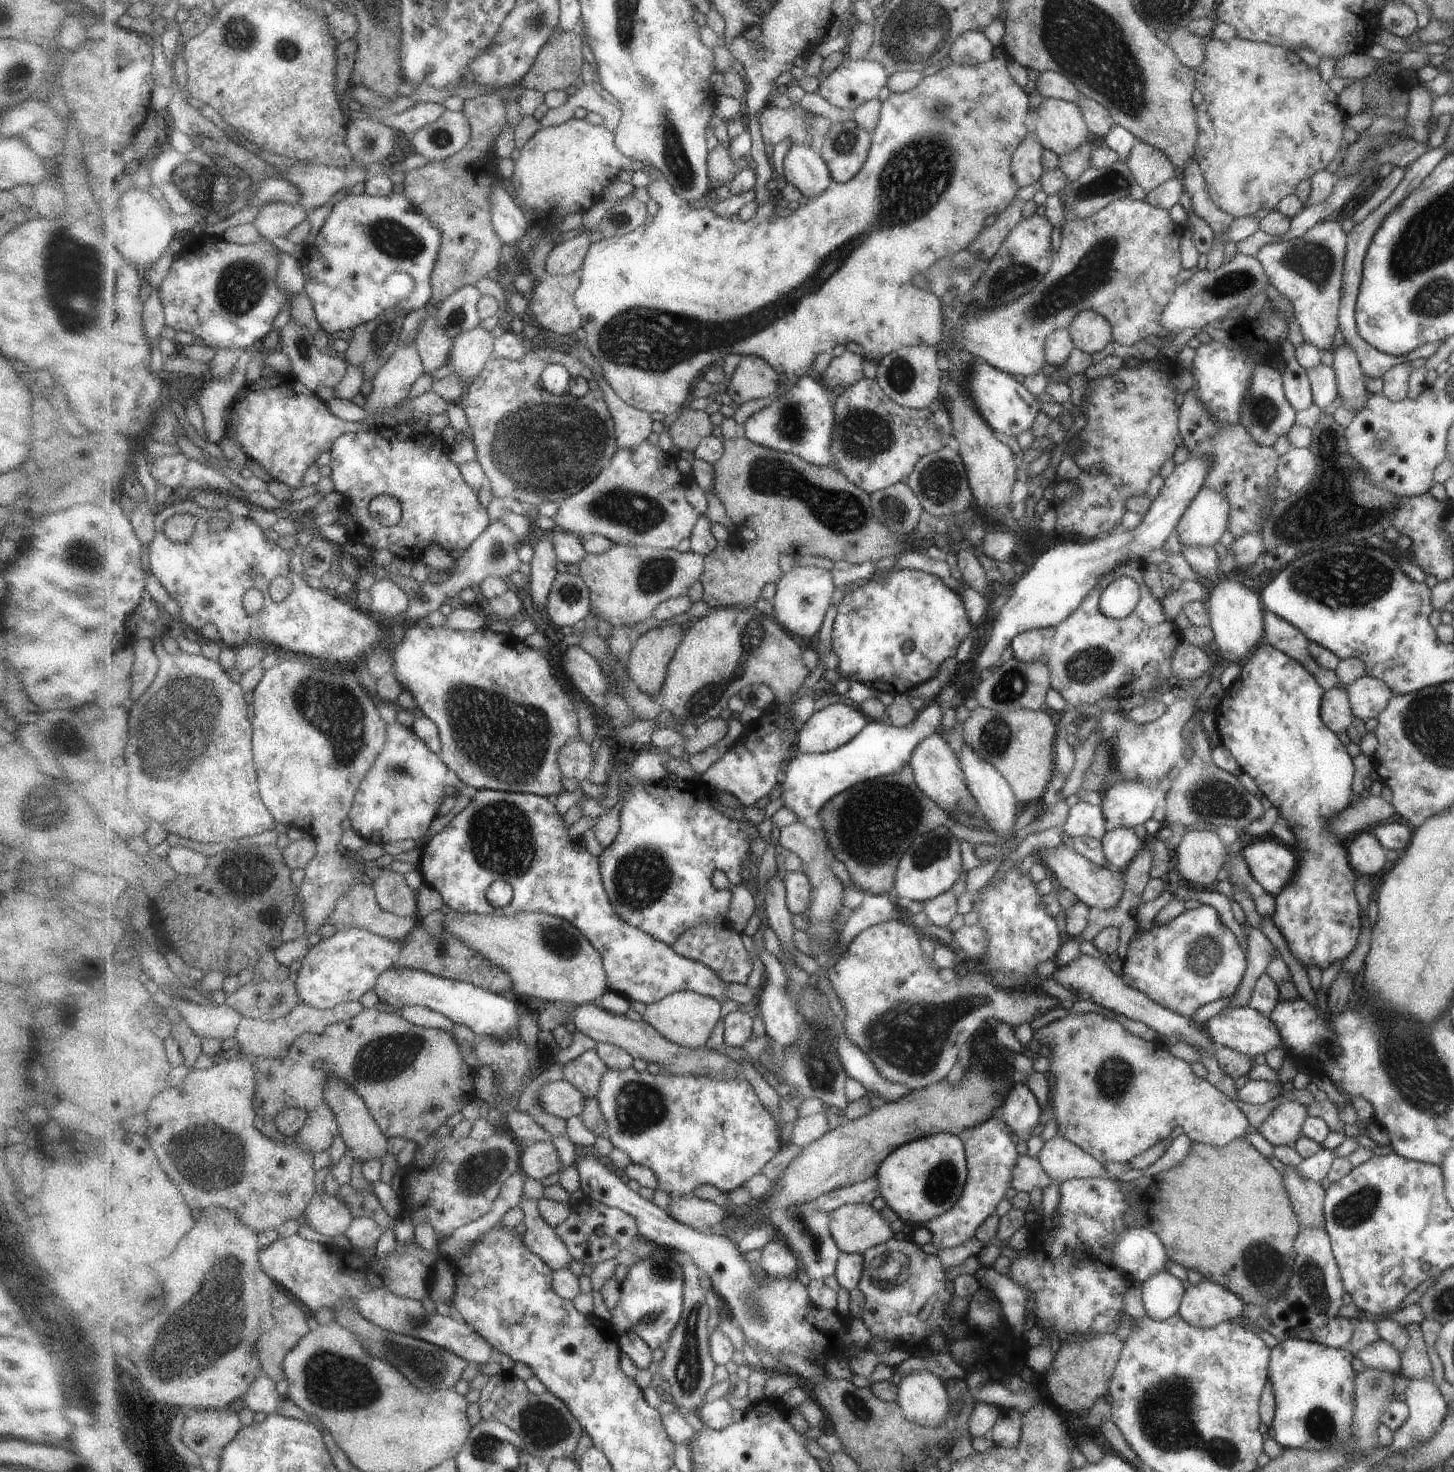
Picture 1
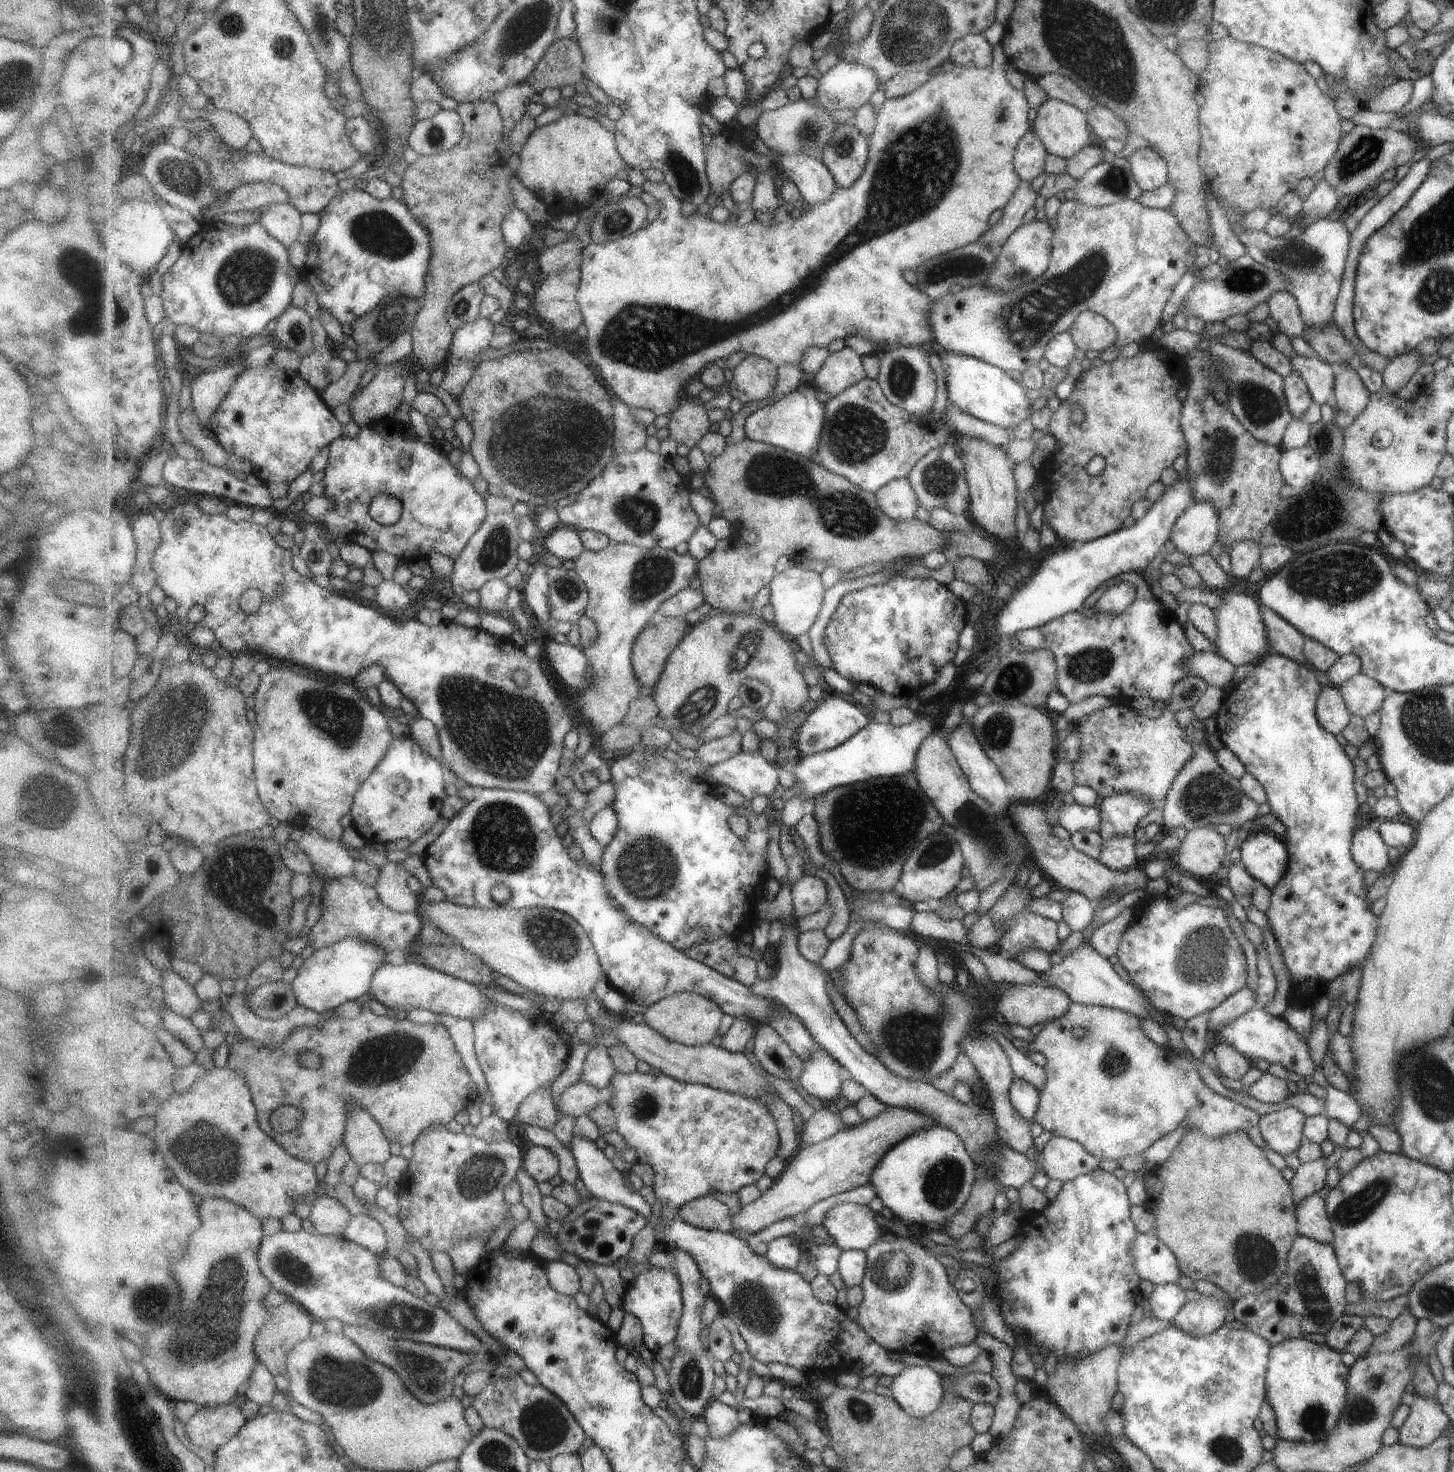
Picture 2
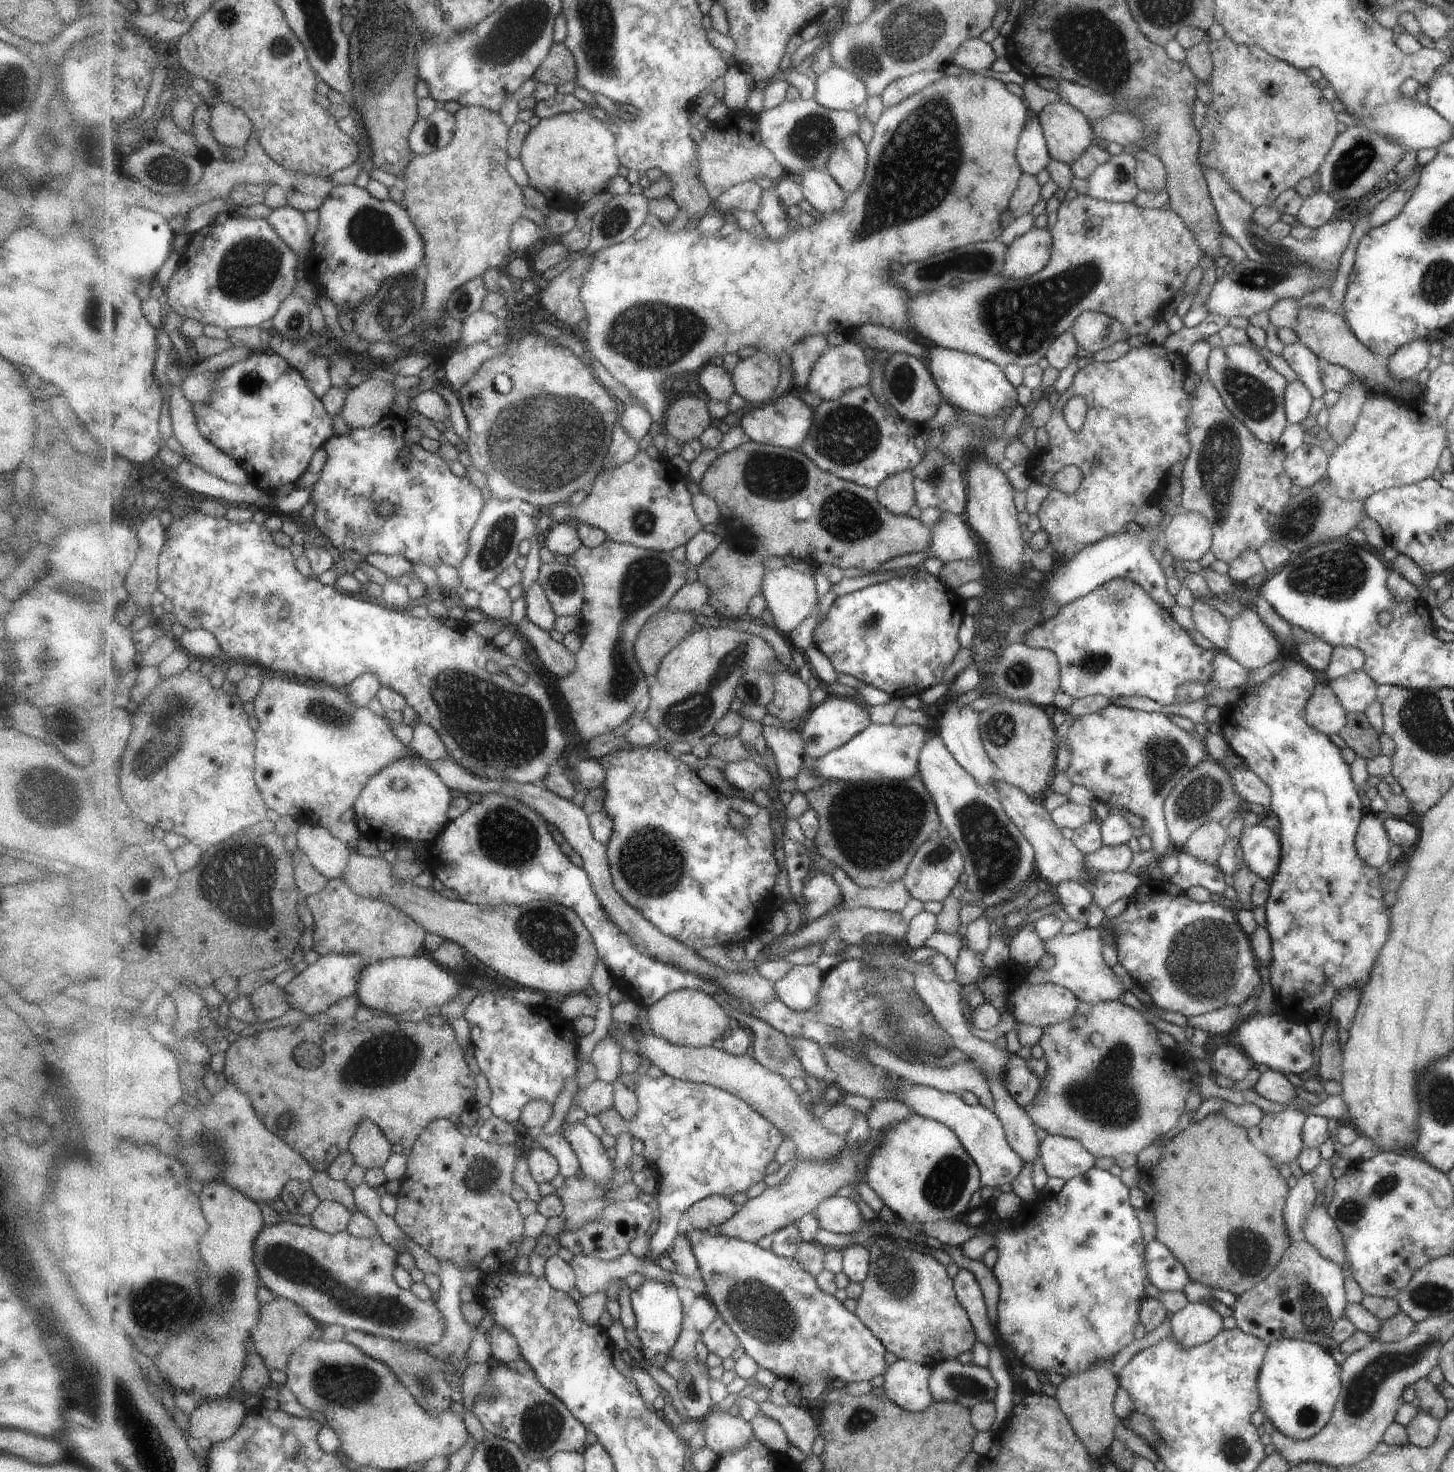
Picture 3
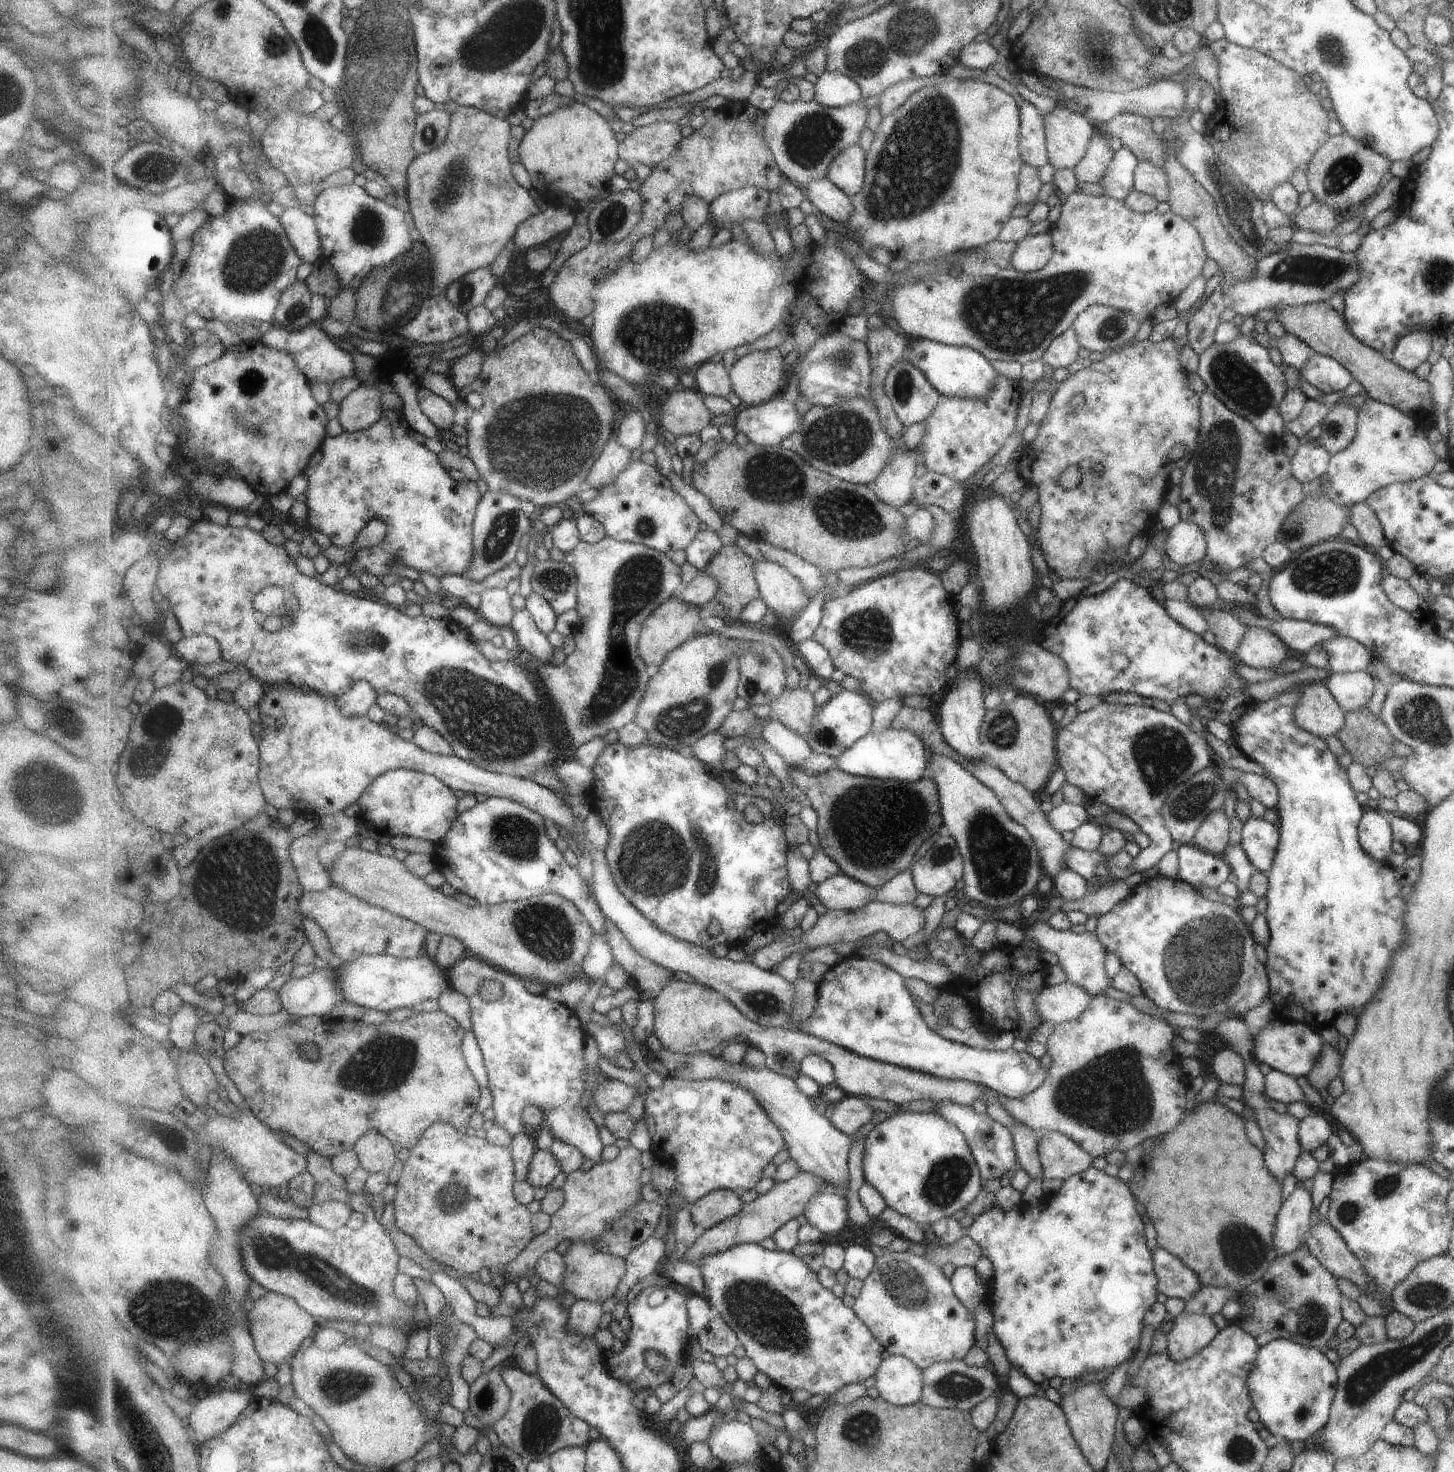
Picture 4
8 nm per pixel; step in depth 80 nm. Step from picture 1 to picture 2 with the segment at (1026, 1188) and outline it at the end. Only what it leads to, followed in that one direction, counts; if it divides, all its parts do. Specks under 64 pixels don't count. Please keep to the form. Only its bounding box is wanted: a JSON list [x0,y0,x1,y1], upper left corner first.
[753,922,1035,1189]

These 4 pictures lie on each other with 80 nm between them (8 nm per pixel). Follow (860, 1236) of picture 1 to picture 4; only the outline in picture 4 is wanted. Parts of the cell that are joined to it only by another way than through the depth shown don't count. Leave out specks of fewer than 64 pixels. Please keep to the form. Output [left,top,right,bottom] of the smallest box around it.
[803,1191,849,1236]

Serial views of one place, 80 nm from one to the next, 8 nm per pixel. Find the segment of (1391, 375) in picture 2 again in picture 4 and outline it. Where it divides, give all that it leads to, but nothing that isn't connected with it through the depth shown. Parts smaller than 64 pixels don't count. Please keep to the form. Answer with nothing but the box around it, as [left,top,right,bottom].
[1391,331,1430,371]

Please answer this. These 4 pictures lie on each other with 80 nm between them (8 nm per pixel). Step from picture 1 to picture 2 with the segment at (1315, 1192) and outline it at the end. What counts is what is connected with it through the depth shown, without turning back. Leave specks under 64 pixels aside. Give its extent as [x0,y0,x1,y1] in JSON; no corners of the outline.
[1294,1194,1332,1245]

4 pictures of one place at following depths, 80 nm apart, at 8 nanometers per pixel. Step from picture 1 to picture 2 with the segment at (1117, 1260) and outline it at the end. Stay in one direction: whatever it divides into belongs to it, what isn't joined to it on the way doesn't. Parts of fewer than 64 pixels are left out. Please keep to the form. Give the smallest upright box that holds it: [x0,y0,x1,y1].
[1128,1231,1180,1283]

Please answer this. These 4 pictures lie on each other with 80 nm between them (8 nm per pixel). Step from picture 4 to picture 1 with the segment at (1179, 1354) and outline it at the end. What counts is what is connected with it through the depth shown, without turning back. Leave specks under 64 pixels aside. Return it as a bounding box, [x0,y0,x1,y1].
[1178,1280,1244,1329]

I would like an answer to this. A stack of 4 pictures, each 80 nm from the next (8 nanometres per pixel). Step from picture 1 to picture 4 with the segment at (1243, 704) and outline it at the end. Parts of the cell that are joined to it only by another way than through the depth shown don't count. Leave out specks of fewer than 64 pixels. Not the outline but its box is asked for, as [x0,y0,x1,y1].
[1232,686,1406,1029]

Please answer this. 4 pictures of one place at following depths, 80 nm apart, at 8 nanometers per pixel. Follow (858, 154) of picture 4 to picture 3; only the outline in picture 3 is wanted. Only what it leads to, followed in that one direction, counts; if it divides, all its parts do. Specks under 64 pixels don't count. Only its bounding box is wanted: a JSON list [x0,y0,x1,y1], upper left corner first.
[826,134,868,193]

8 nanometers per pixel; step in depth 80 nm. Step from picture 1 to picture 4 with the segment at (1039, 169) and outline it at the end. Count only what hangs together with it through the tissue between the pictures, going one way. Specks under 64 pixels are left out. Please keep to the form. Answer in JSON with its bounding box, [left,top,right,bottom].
[1017,96,1047,170]

